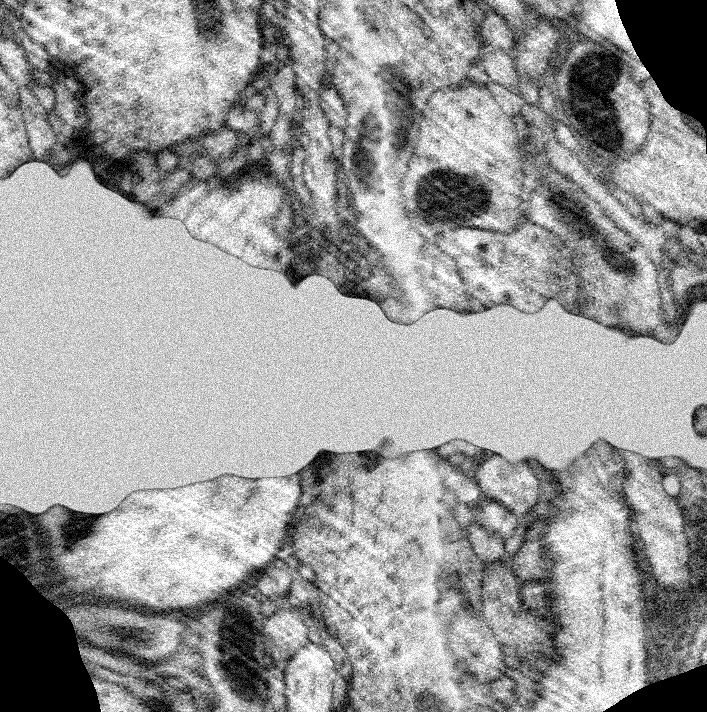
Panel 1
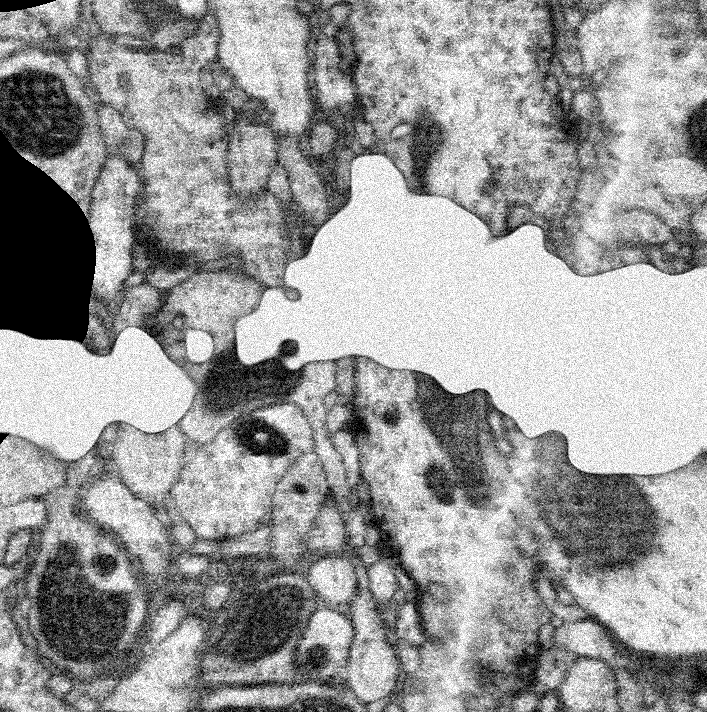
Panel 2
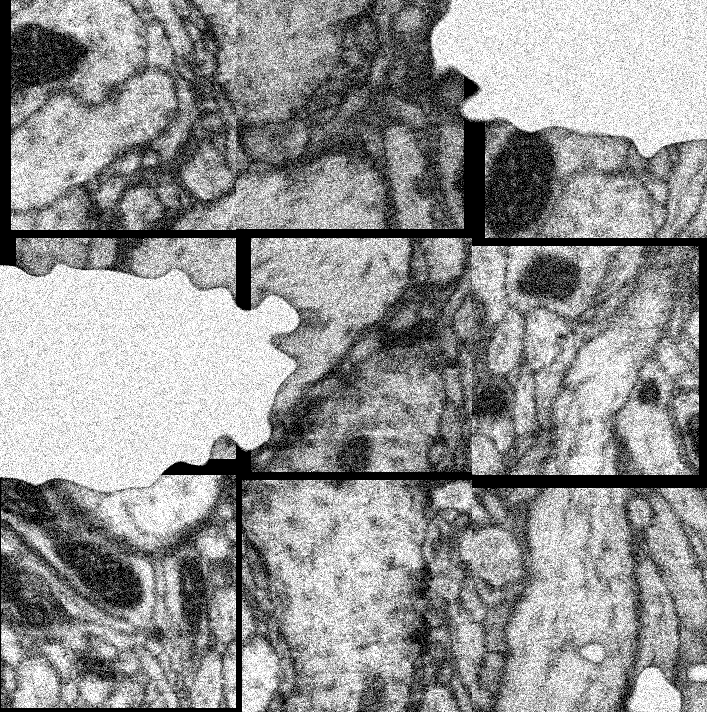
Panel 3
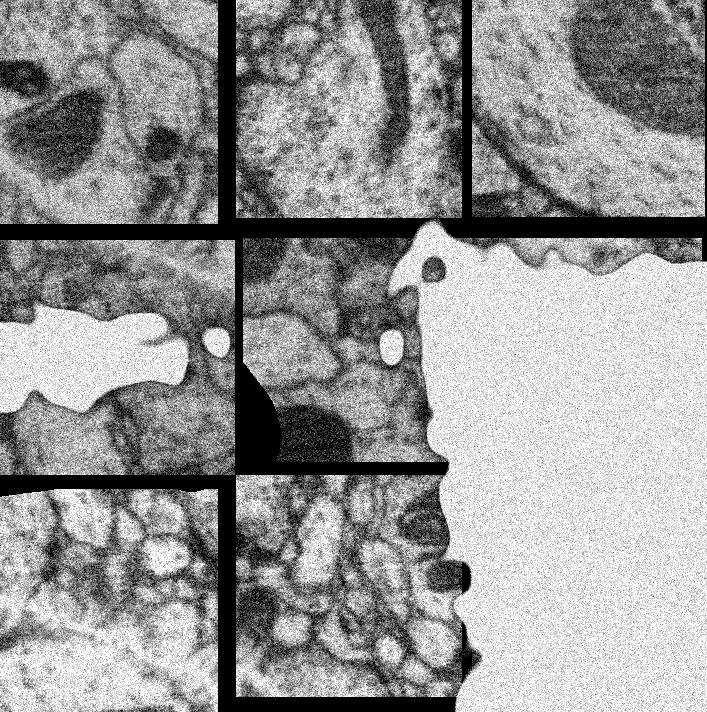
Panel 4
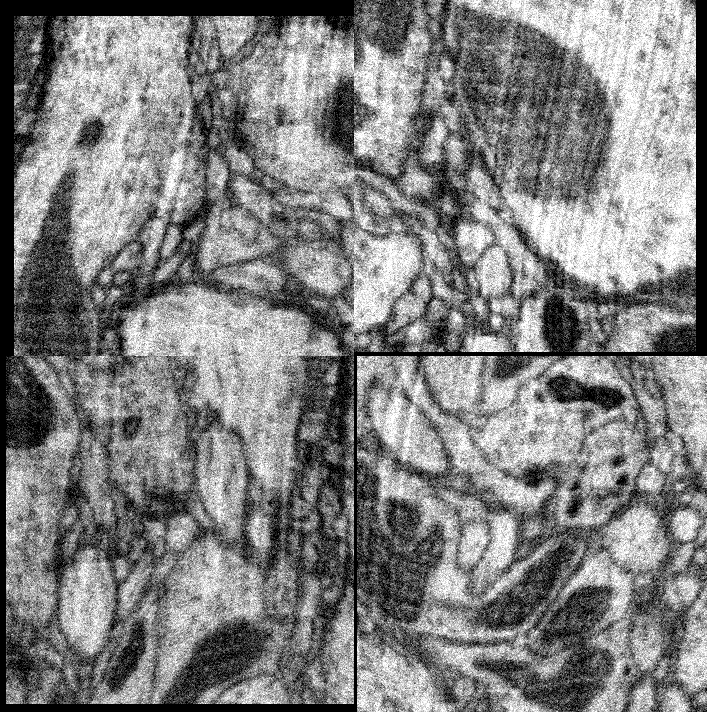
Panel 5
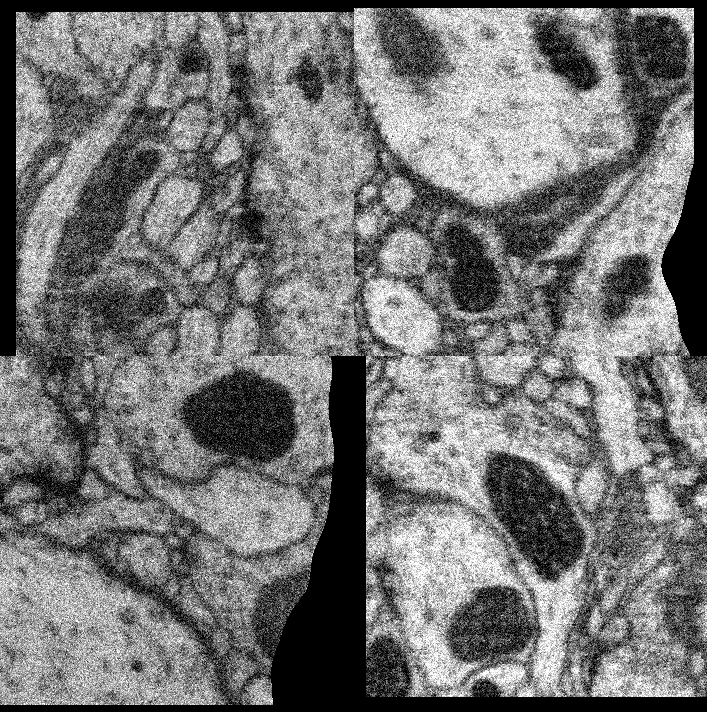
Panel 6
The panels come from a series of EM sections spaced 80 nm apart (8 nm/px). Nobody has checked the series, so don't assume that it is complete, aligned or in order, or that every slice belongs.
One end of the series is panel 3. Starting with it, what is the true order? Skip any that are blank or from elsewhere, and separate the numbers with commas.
3, 1, 6, 2, 4, 5

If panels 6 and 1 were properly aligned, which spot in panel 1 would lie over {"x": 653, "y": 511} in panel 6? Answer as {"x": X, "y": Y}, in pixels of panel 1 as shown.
{"x": 293, "y": 147}

